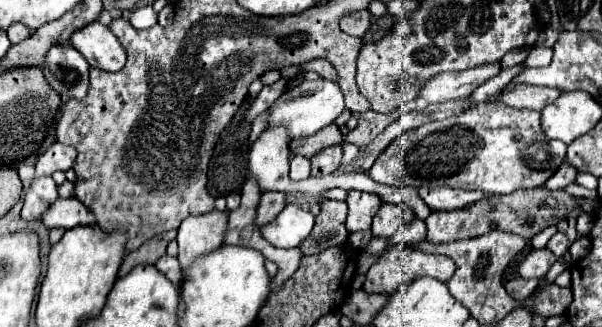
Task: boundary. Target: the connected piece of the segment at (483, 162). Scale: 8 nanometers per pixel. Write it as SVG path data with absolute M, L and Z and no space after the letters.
M480 103L458 119L426 123L396 137L376 159L368 175L390 187L462 187L480 189L488 195L540 187L554 175L566 155L566 143L546 139L540 127L540 113L508 107L506 103Z

